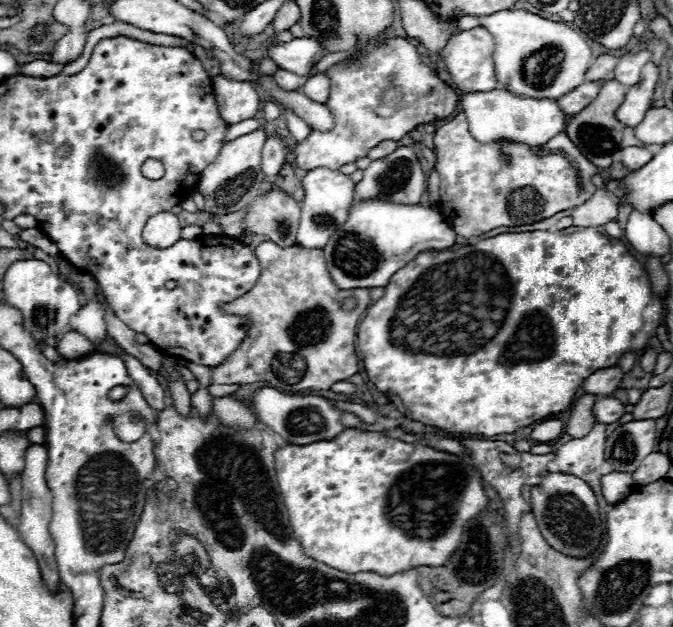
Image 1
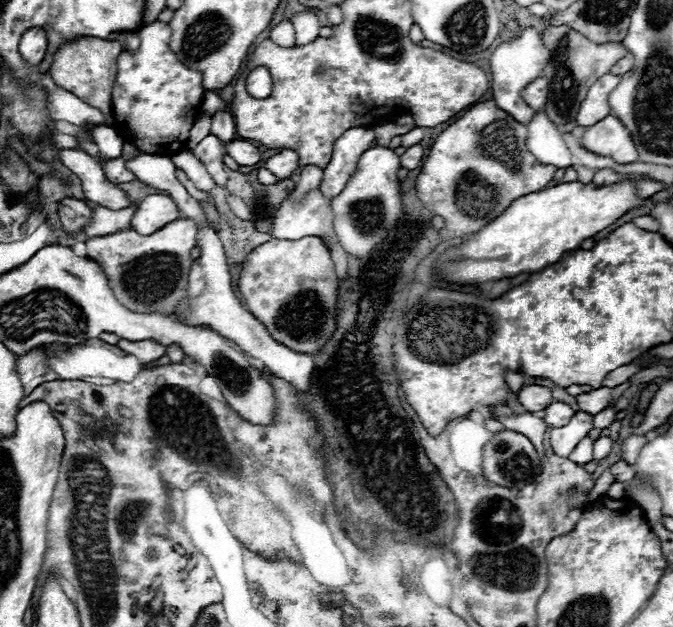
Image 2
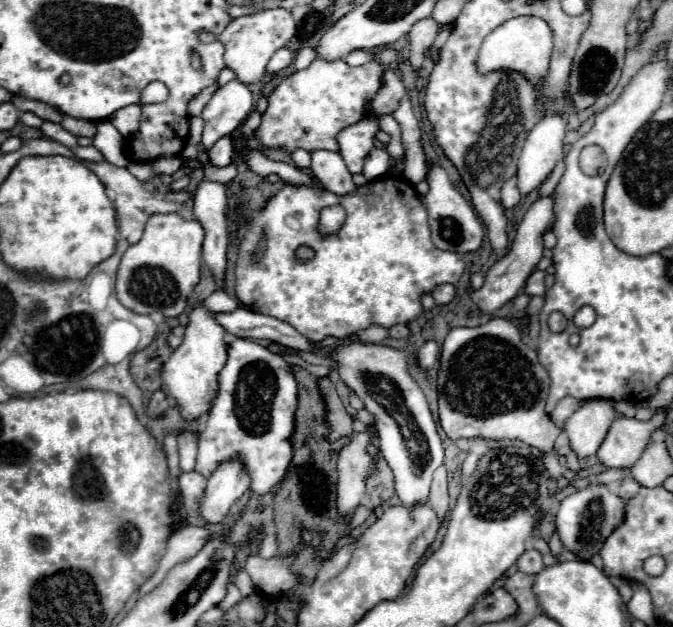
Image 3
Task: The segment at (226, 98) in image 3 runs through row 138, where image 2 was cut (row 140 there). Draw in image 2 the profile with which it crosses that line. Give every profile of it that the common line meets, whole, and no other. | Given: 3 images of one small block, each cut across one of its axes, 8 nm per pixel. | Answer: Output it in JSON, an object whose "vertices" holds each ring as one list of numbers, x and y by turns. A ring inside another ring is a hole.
{"vertices":[[216,136,204,138,204,140,192,150,192,154,208,168,208,172,210,172,210,176,214,178,216,186,226,186,226,172,224,172,224,164,222,164,224,144,222,144]]}

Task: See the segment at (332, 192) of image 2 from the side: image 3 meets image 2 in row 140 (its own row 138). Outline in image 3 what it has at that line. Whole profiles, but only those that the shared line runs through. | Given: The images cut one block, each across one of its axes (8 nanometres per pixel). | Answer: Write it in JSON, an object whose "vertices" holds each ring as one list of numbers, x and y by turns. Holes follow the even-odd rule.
{"vertices":[[374,116,352,124,348,128,344,128,336,140,340,146,340,156,344,158,348,170,352,174,360,174,364,160,368,156,368,152,374,146,374,136,378,132,378,120]]}

